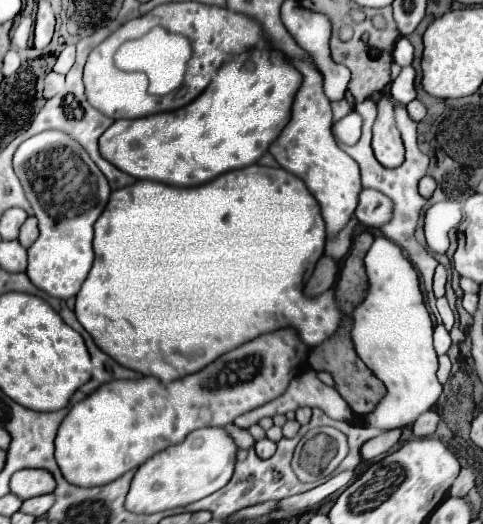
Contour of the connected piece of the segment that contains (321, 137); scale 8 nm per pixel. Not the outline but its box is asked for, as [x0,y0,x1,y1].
[270,58,362,240]

